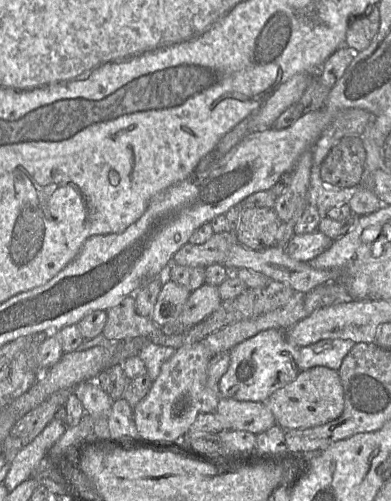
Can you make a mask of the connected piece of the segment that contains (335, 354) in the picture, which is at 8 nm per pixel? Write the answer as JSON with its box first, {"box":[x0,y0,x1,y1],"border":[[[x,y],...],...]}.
{"box":[299,339,356,372],"border":[[[325,339],[300,348],[299,370],[324,366],[338,372],[341,364],[356,343],[347,339]]]}

